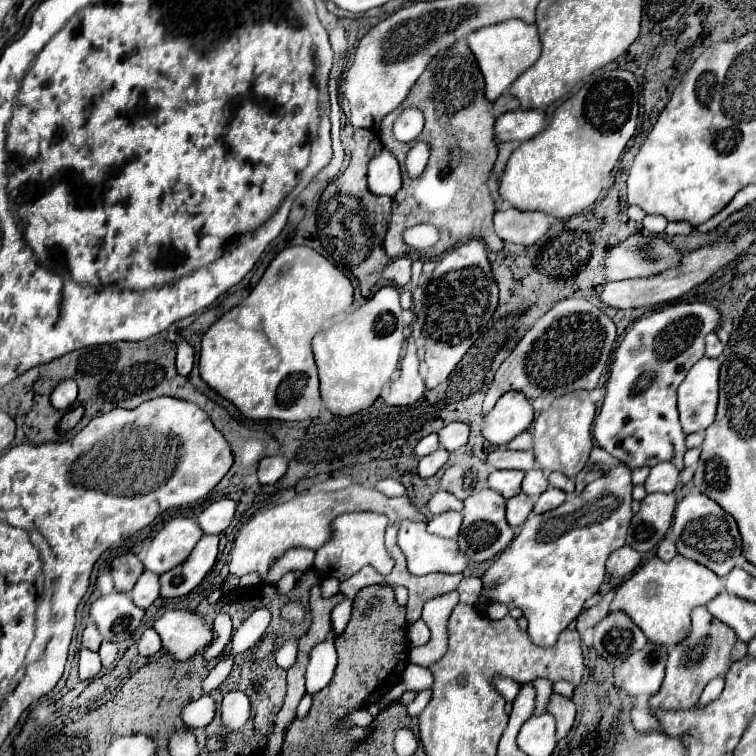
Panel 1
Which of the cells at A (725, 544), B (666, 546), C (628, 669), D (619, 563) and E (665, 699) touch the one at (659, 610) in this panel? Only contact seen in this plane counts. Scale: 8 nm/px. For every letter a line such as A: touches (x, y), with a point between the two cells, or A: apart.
A: touches (700, 564)
B: touches (665, 561)
C: touches (658, 643)
D: touches (633, 572)
E: touches (690, 626)

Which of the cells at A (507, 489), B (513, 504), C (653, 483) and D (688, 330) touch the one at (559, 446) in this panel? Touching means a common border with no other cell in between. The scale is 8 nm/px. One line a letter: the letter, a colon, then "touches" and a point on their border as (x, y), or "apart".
A: apart
B: apart
C: apart
D: touches (592, 428)

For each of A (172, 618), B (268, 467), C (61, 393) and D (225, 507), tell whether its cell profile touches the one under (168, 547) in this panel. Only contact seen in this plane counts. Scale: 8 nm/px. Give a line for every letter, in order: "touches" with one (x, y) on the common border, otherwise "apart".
A: apart
B: apart
C: apart
D: touches (199, 526)

